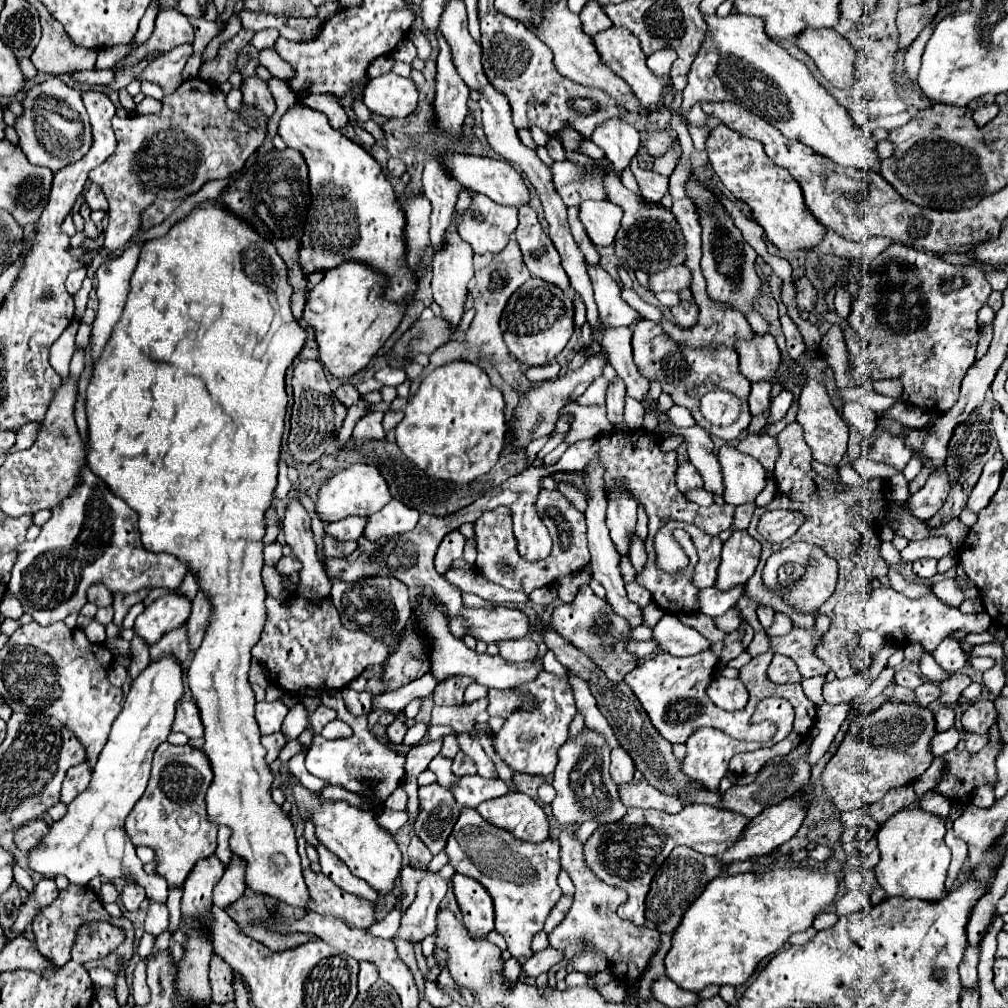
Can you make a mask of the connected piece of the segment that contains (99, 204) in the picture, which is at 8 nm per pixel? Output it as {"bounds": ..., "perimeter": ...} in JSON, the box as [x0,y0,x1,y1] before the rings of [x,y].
{"bounds":[87,185,107,211],"perimeter":[[[95,185],[89,187],[89,193],[87,193],[87,205],[89,205],[91,211],[97,211],[97,209],[107,211],[107,199],[105,199],[105,195],[99,191],[99,187],[95,187]]]}

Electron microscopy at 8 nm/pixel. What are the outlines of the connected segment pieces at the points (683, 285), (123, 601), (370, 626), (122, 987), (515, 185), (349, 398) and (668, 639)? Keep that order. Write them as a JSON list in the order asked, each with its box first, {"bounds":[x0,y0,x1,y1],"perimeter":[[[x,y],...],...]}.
[{"bounds":[649,265,691,291],"perimeter":[[[685,265],[679,267],[669,267],[667,271],[659,271],[649,277],[651,291],[683,291],[691,289],[691,271]]]},{"bounds":[113,591,149,625],"perimeter":[[[139,591],[139,593],[135,593],[135,595],[113,593],[113,609],[115,609],[115,619],[113,619],[113,621],[115,621],[117,625],[121,625],[121,621],[123,621],[123,617],[125,617],[127,609],[129,609],[131,605],[143,601],[143,599],[147,597],[147,593],[149,593],[149,591]]]},{"bounds":[331,577,413,655],"perimeter":[[[371,577],[361,579],[359,583],[341,583],[333,581],[331,601],[337,607],[341,615],[341,623],[347,629],[363,631],[379,641],[383,641],[389,649],[389,655],[393,655],[403,639],[405,625],[413,617],[411,599],[407,593],[407,587],[399,583],[399,579],[387,579],[387,577]]]},{"bounds":[115,971,130,1006],"perimeter":[[[120,971],[116,976],[115,983],[115,994],[120,1006],[123,1006],[127,1003],[129,992],[130,990],[126,982],[125,973],[123,971]]]},{"bounds":[443,153,531,207],"perimeter":[[[443,153],[443,163],[447,165],[447,169],[451,171],[451,175],[467,189],[471,189],[473,193],[483,193],[489,199],[501,203],[501,205],[509,205],[509,207],[521,207],[521,205],[529,205],[531,201],[531,193],[529,187],[525,185],[523,175],[509,165],[507,161],[501,159],[489,159],[489,157],[477,157],[477,155],[463,155],[463,153]]]},{"bounds":[335,383,359,407],"perimeter":[[[343,383],[337,391],[335,391],[335,395],[337,395],[337,399],[345,405],[345,407],[351,407],[351,405],[355,405],[357,401],[359,401],[359,393],[357,393],[357,389],[353,387],[353,385],[349,385],[349,383]]]},{"bounds":[653,613,711,657],"perimeter":[[[667,613],[653,627],[653,639],[657,639],[663,651],[677,655],[677,657],[697,655],[711,647],[711,643],[697,629],[683,625],[679,617],[667,615]]]}]

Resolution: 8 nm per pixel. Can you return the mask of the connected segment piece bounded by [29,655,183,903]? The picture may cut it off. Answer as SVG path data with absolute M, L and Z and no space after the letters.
M163 655L161 659L151 661L133 679L123 711L115 719L99 761L93 767L89 787L69 803L63 819L51 823L51 831L43 843L31 849L29 869L45 877L65 875L77 887L85 887L93 877L117 879L131 875L147 889L149 899L159 903L167 901L167 881L161 879L161 875L153 877L143 871L143 865L135 855L135 847L123 831L123 823L147 787L153 753L157 745L167 739L175 707L181 697L183 665L173 655Z

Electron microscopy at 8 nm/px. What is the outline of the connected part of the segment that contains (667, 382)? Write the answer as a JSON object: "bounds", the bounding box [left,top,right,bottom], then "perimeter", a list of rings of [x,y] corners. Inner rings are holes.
{"bounds":[633,321,751,441],"perimeter":[[[639,321],[633,327],[633,357],[635,363],[639,367],[639,371],[643,371],[643,375],[647,375],[647,379],[659,379],[661,387],[665,393],[669,393],[673,397],[673,401],[677,405],[687,407],[697,425],[701,425],[703,429],[707,429],[709,433],[725,439],[725,441],[733,441],[741,435],[741,431],[745,431],[751,423],[751,411],[747,405],[749,399],[749,391],[751,391],[751,383],[747,379],[743,379],[741,371],[739,371],[739,357],[733,349],[727,347],[717,347],[717,349],[687,349],[687,347],[679,347],[665,331],[659,323],[653,321]],[[713,389],[725,389],[725,391],[733,391],[741,403],[743,403],[743,411],[741,417],[727,427],[715,427],[709,421],[705,421],[705,417],[699,411],[699,399]]]}

